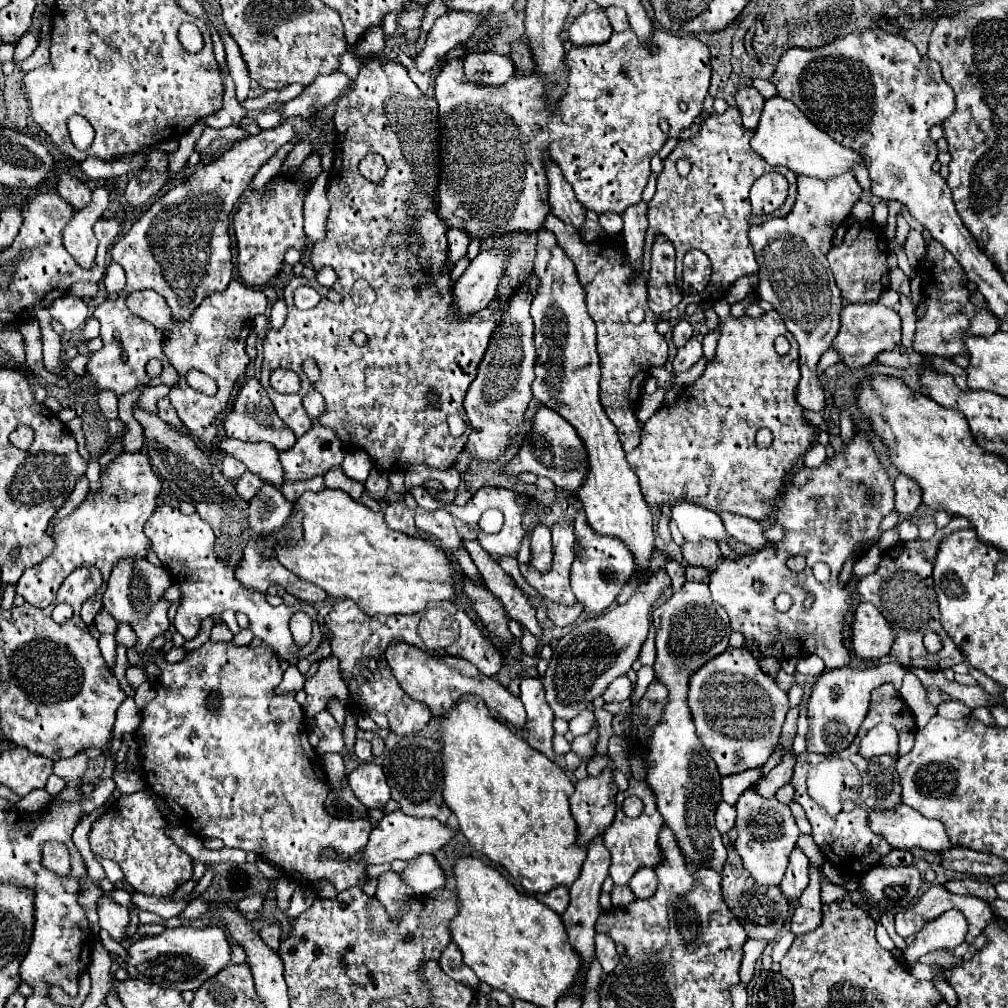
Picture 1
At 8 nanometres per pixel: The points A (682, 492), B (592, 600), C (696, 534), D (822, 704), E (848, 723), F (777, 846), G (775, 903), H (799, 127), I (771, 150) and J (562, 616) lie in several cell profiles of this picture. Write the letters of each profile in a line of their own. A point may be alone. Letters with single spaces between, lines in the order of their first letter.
A
B
C
D E
F
G
H I
J

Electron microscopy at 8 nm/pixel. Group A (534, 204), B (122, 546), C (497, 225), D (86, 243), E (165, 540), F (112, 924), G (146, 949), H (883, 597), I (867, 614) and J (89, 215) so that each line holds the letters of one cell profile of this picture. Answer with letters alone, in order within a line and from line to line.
A C
B
D J
E
F
G
H
I

